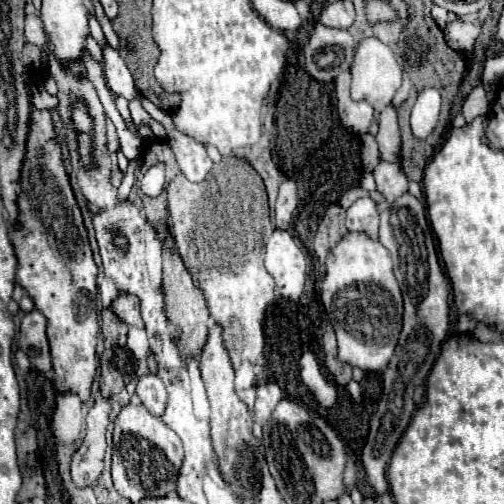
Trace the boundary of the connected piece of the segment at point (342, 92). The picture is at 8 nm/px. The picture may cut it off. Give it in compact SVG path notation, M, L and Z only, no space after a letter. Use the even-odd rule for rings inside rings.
M349 71L339 73L339 77L335 79L339 119L347 131L363 135L369 131L369 125L373 121L373 109L369 109L365 101L353 101L349 97L349 85L351 85L351 73Z

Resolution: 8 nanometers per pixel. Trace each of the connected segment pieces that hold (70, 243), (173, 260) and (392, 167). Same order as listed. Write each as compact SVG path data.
M33 109L33 127L21 169L21 185L19 227L11 229L11 241L19 261L15 281L29 291L37 311L47 317L55 389L59 393L73 393L81 401L87 401L97 371L97 265L91 255L81 209L77 207L69 177L63 169L61 147L55 143L49 111Z
M169 233L163 243L163 289L167 295L167 313L169 317L173 317L173 323L181 329L181 349L185 349L185 353L199 355L201 345L205 343L205 333L209 331L209 309L203 297L203 289L195 285L177 251L173 233Z
M381 161L375 171L373 171L375 183L377 183L377 191L389 201L393 203L401 193L407 191L407 177L401 169L399 163L387 163Z

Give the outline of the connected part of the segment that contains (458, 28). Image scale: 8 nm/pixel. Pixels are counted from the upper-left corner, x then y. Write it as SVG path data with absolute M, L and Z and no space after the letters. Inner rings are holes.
M455 19L451 23L447 23L445 27L445 41L451 49L459 51L459 53L471 53L473 51L473 45L477 41L481 33L481 27L475 25L475 23L469 23L469 21L463 21L463 19Z

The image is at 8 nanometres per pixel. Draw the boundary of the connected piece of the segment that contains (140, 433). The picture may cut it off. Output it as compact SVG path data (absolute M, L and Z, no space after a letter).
M127 405L121 409L113 429L113 483L123 491L123 497L131 503L139 503L147 497L167 497L175 493L181 463L181 441L161 419L153 417L143 405Z

